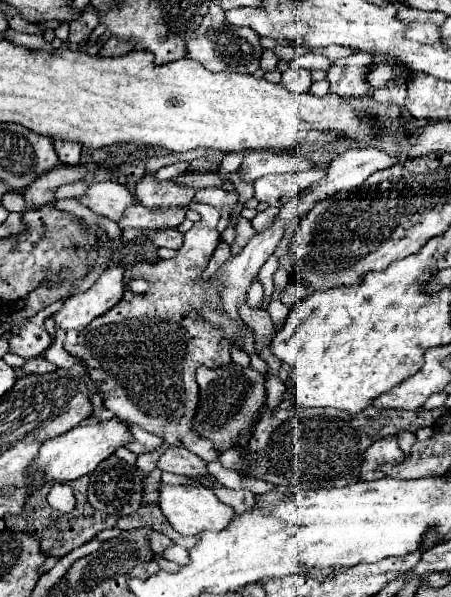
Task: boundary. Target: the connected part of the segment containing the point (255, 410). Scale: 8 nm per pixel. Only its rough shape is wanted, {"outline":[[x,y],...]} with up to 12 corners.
{"outline":[[200,366],[192,426],[218,452],[246,446],[266,404],[266,376]]}

